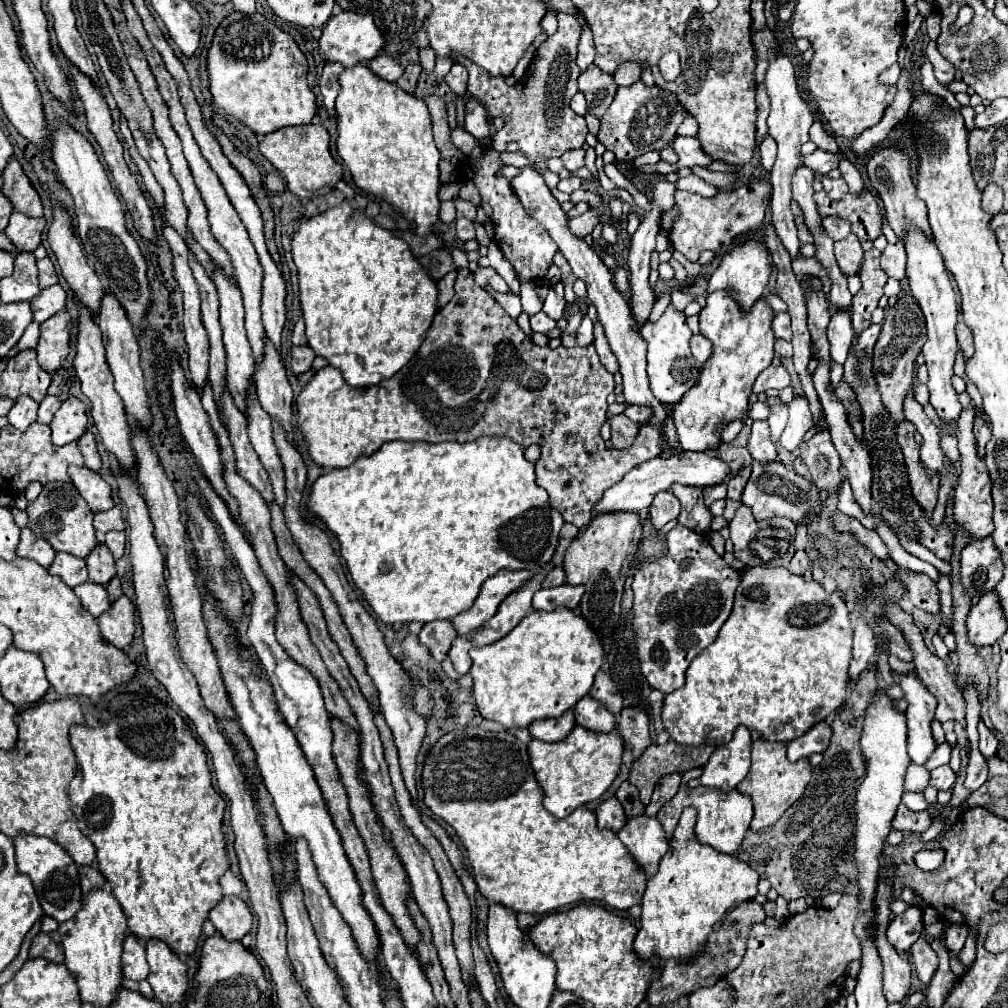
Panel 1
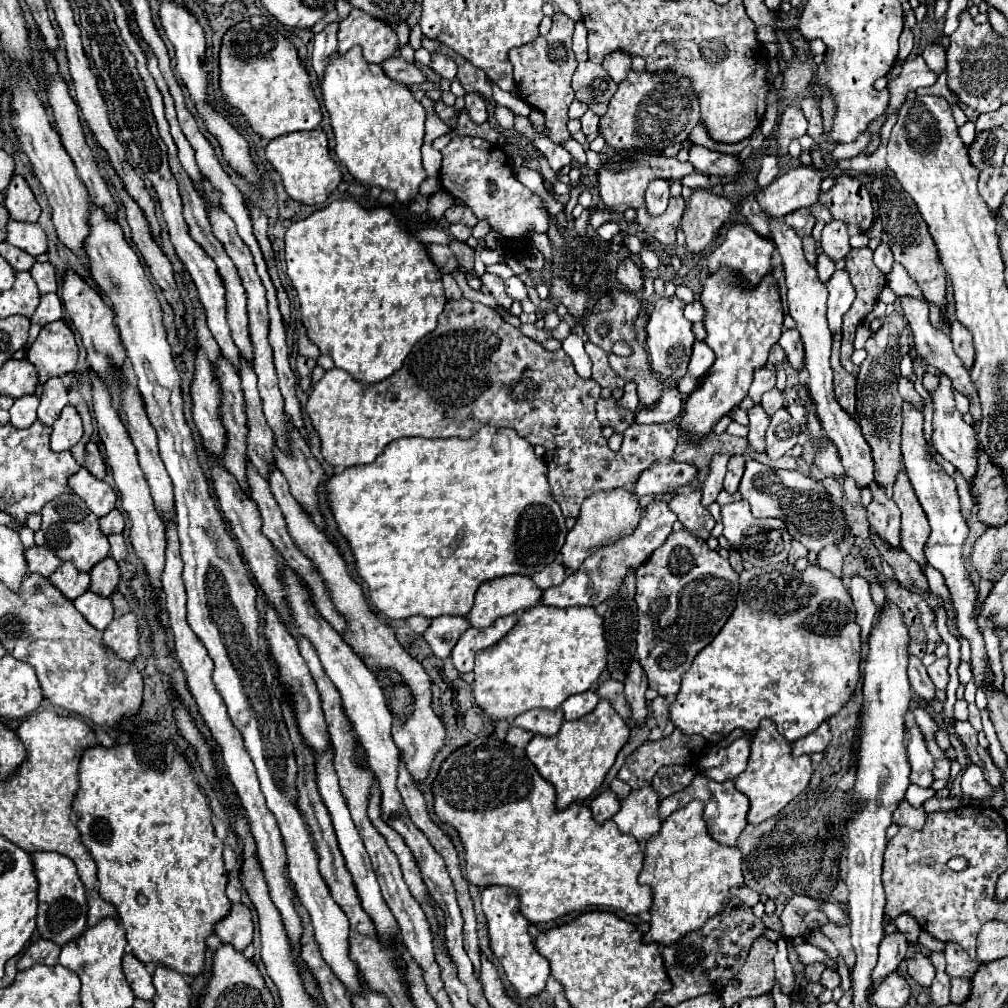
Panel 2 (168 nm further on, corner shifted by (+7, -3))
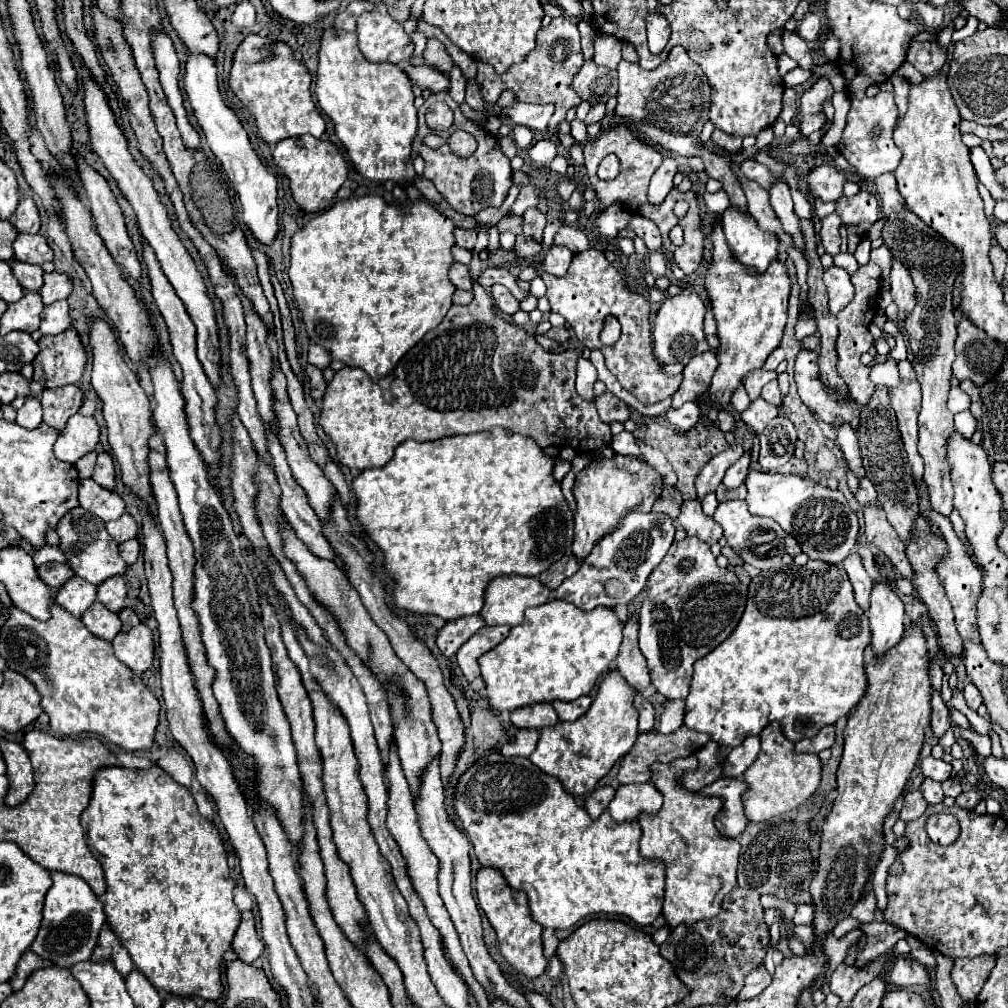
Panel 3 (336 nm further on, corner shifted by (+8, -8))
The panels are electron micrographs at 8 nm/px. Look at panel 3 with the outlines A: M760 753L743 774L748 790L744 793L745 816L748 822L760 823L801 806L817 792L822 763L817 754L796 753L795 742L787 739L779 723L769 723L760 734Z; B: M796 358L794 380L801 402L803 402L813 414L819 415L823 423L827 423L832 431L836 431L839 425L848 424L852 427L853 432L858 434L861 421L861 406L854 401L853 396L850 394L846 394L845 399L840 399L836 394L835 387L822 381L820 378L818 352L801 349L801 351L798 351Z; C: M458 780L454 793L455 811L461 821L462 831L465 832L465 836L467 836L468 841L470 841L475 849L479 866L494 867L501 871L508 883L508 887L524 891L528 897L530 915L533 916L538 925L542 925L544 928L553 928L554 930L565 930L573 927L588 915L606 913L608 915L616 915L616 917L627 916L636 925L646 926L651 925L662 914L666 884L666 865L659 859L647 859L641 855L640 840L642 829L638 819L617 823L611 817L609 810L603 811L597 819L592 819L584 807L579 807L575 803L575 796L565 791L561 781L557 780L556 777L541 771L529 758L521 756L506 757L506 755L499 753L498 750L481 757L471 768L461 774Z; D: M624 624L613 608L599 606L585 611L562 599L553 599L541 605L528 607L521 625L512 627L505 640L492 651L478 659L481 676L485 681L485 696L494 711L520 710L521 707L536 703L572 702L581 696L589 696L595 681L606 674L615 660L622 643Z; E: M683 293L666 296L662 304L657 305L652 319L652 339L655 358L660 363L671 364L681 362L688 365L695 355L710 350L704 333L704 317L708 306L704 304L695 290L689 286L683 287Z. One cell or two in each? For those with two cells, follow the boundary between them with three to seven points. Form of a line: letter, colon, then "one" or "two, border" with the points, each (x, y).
A: one
B: one
C: one
D: one
E: one

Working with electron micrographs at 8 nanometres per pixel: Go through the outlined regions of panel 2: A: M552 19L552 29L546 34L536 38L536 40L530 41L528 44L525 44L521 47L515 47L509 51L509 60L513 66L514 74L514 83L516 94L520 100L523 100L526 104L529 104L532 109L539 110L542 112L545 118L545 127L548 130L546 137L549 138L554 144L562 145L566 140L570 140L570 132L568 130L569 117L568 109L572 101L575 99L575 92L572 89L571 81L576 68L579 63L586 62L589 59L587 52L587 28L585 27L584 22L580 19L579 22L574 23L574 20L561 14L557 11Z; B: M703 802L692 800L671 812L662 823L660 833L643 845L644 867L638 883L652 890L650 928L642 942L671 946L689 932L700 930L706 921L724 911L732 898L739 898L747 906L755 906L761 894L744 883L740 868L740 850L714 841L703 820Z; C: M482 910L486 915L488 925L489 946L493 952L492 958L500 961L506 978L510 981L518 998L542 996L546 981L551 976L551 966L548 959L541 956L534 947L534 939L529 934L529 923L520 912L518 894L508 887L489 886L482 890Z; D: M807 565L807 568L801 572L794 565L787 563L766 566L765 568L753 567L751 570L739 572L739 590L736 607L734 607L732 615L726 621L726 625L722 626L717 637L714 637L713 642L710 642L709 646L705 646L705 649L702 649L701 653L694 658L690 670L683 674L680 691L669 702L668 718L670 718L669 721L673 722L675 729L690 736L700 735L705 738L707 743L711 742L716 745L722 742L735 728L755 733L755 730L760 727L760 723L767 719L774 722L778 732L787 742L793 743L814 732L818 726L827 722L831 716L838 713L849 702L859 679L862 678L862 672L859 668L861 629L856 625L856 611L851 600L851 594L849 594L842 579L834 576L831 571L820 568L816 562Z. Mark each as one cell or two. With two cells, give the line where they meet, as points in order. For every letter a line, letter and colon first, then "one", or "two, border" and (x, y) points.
A: two, border (575, 23), (570, 44), (574, 57), (579, 62)
B: one
C: one
D: one

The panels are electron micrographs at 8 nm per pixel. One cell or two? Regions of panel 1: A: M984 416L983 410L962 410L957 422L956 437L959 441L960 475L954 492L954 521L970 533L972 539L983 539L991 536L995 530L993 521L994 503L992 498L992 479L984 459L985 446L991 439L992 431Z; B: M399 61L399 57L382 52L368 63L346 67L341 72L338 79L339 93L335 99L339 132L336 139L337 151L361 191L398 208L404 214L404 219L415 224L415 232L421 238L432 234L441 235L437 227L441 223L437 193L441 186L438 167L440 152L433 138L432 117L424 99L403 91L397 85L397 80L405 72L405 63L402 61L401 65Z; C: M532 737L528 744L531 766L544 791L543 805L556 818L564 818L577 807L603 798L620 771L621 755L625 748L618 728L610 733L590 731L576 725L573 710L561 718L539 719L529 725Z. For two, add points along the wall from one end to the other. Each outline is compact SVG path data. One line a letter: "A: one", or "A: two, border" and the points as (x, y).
A: two, border (975, 410), (973, 433), (977, 451), (983, 458)
B: two, border (367, 63), (379, 77), (396, 82)
C: two, border (575, 724), (560, 740), (546, 742), (538, 738), (532, 738)

